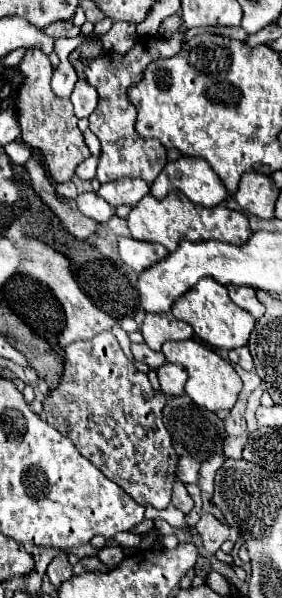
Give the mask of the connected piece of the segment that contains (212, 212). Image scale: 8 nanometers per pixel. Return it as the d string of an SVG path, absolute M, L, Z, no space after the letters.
M171 191L165 199L155 199L153 195L143 197L129 213L127 217L129 223L129 231L133 239L139 241L153 241L153 243L161 243L165 245L169 251L177 249L177 243L187 239L187 241L209 241L209 239L217 239L217 241L227 241L227 243L235 243L235 245L243 245L247 243L247 239L251 237L251 229L247 223L247 217L239 211L231 211L225 205L217 205L217 207L201 207L201 205L193 205L183 193L179 191Z

